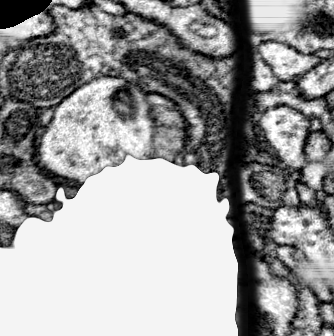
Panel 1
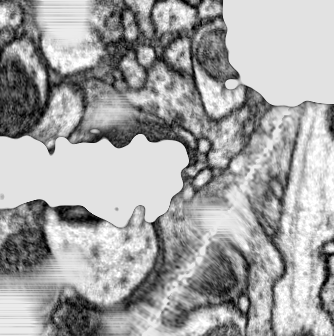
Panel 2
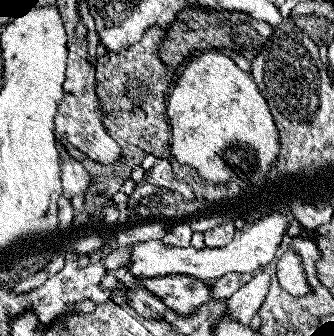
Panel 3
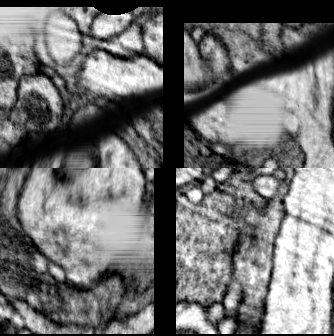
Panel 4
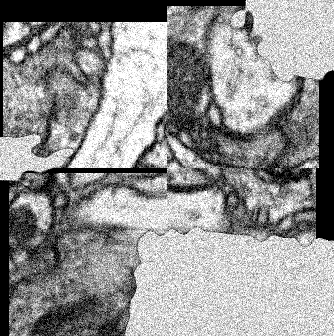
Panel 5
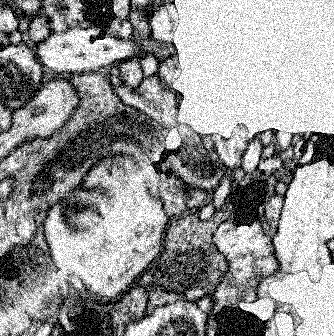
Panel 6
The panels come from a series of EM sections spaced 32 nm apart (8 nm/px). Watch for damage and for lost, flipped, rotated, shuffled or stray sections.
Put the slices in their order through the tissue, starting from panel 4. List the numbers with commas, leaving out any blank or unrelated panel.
4, 5, 3, 1, 6, 2

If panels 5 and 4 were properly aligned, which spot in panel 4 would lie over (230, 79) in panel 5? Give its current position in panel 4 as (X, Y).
(57, 241)

